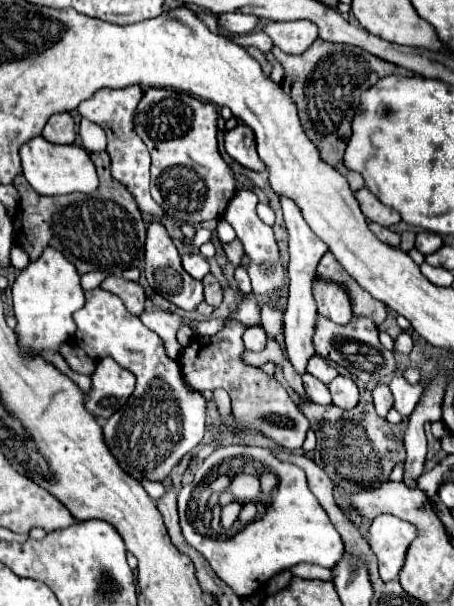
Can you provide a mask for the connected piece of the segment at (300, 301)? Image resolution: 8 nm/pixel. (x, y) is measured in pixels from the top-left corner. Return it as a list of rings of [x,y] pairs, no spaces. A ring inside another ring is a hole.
[[[281,199],[285,225],[289,229],[289,293],[287,293],[287,309],[285,309],[285,345],[287,345],[287,357],[293,363],[293,367],[299,373],[305,373],[307,361],[315,355],[313,349],[313,335],[317,325],[317,305],[313,299],[313,281],[315,281],[315,269],[319,259],[327,253],[325,243],[313,235],[311,227],[305,223],[301,211],[297,211],[295,203],[289,203],[289,199]]]

